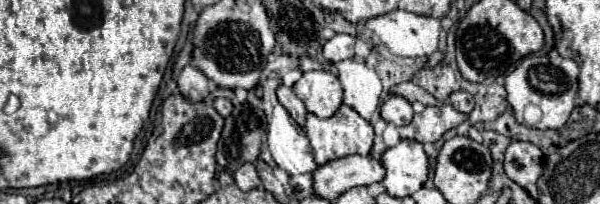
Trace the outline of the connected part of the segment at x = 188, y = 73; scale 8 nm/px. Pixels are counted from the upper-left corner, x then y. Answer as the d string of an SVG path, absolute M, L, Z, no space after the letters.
M187 64L179 78L177 78L177 84L179 84L179 90L181 94L187 98L187 100L193 100L193 102L199 102L203 98L209 96L209 78L193 64Z

